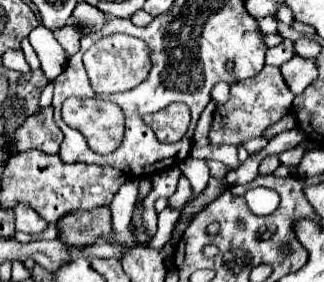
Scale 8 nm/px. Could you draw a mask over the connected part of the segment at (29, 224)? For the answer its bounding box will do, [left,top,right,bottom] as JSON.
[16,204,48,234]

